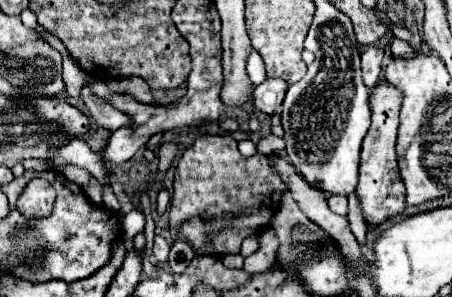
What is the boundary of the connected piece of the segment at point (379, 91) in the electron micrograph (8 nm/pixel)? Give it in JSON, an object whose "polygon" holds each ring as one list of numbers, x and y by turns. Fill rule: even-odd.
{"polygon":[[379,81,369,97,369,105,371,105,371,127,361,147,357,195,361,201,361,211,365,221,377,225,389,217,403,213,405,209,405,193,403,193,401,177,397,173,397,157,395,157,397,109,401,107,401,93,397,93,397,89,393,89,391,85,385,85,385,81]]}

